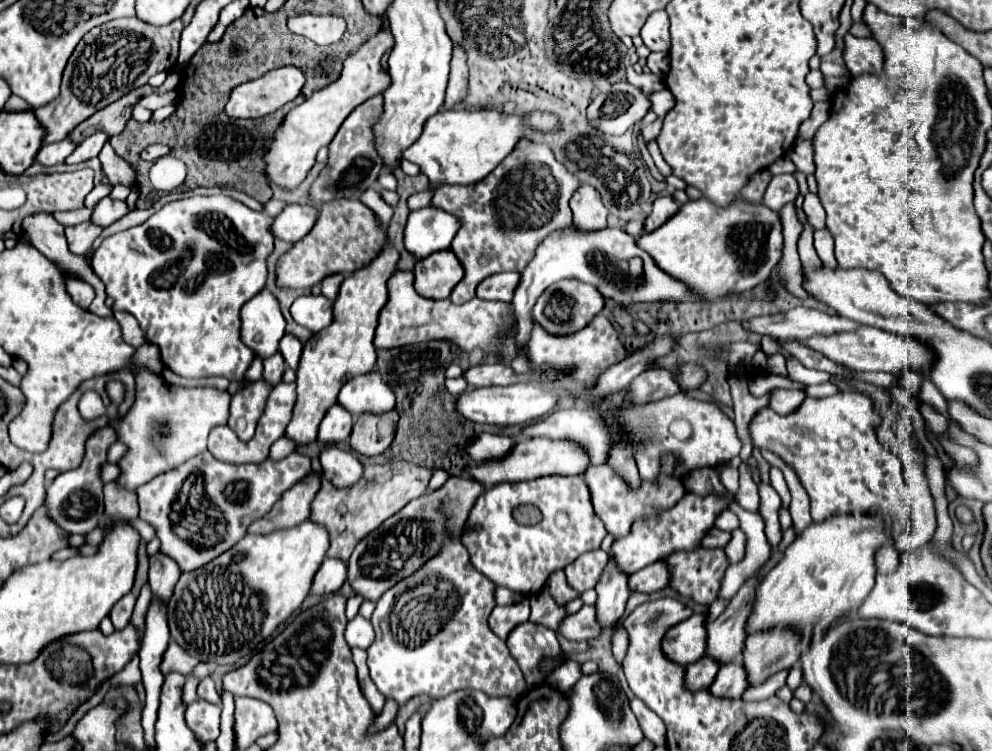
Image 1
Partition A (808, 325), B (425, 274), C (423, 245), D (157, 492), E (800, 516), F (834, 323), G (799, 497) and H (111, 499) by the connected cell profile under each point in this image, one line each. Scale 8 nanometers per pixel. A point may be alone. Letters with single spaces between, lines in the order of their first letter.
A F
B
C
D
E G
H

